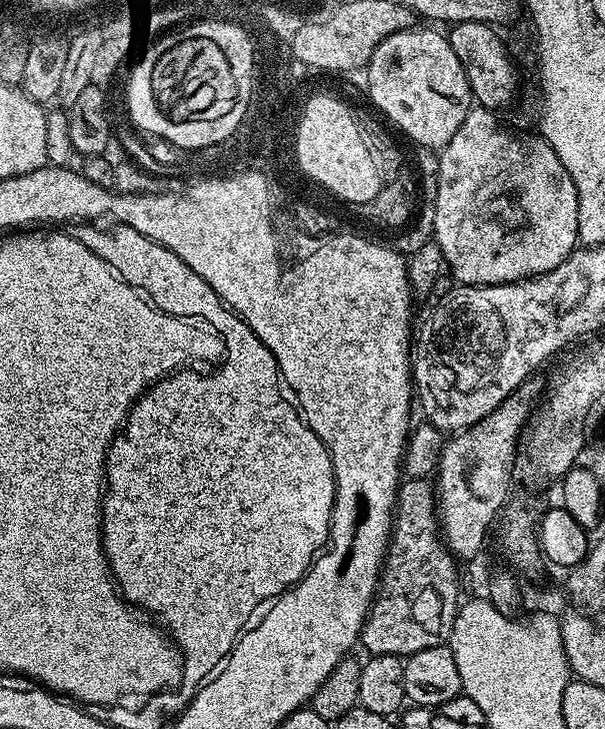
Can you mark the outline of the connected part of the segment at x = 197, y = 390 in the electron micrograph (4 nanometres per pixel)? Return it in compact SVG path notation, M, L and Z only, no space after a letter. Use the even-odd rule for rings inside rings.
M244 323L240 332L236 332L236 340L225 343L225 356L215 368L218 369L208 374L184 368L155 382L136 399L136 405L129 410L122 431L108 447L108 456L104 459L106 491L102 496L100 530L104 538L104 556L108 560L108 569L112 571L112 578L125 601L159 621L163 631L180 649L184 655L182 684L189 690L199 688L227 661L229 652L236 647L237 640L249 623L247 620L257 615L256 607L259 604L267 605L277 596L283 596L308 573L313 560L321 555L322 549L329 543L328 528L332 524L332 506L336 497L336 479L326 446L318 434L314 434L304 423L293 401L282 391L282 377L276 359L247 324Z

